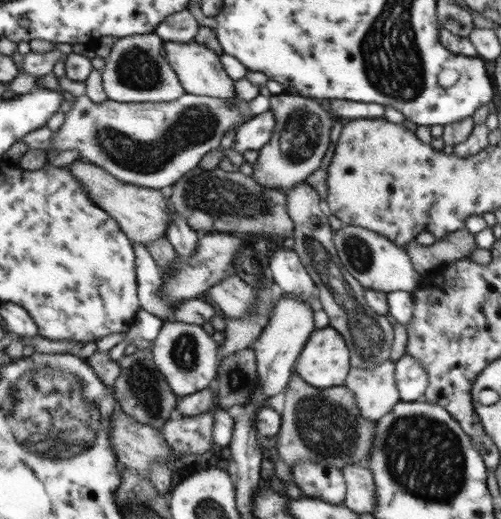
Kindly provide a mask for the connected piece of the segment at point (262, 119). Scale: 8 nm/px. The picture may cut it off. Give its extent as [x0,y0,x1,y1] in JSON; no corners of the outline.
[233,110,276,154]

